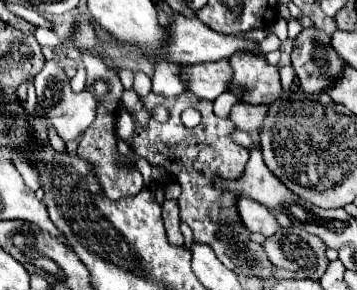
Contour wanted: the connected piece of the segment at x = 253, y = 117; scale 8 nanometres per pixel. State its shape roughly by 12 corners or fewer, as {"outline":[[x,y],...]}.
{"outline":[[239,102],[231,110],[231,122],[257,142],[267,106]]}

